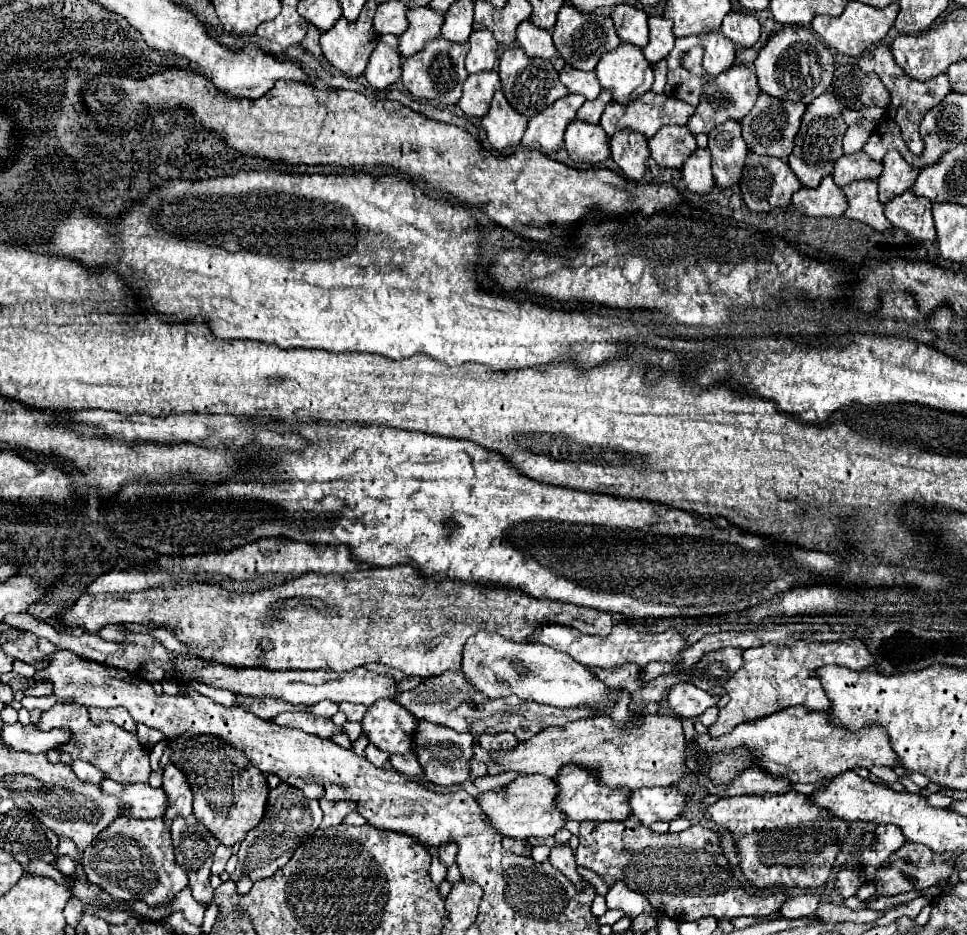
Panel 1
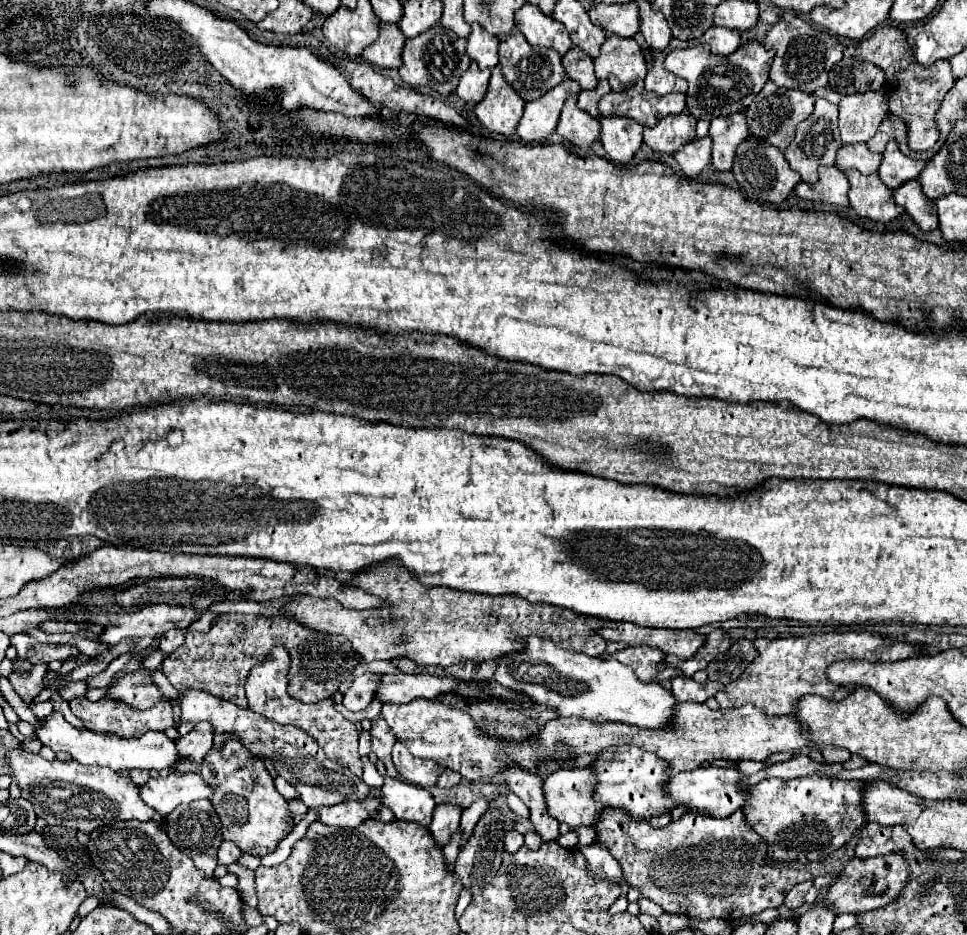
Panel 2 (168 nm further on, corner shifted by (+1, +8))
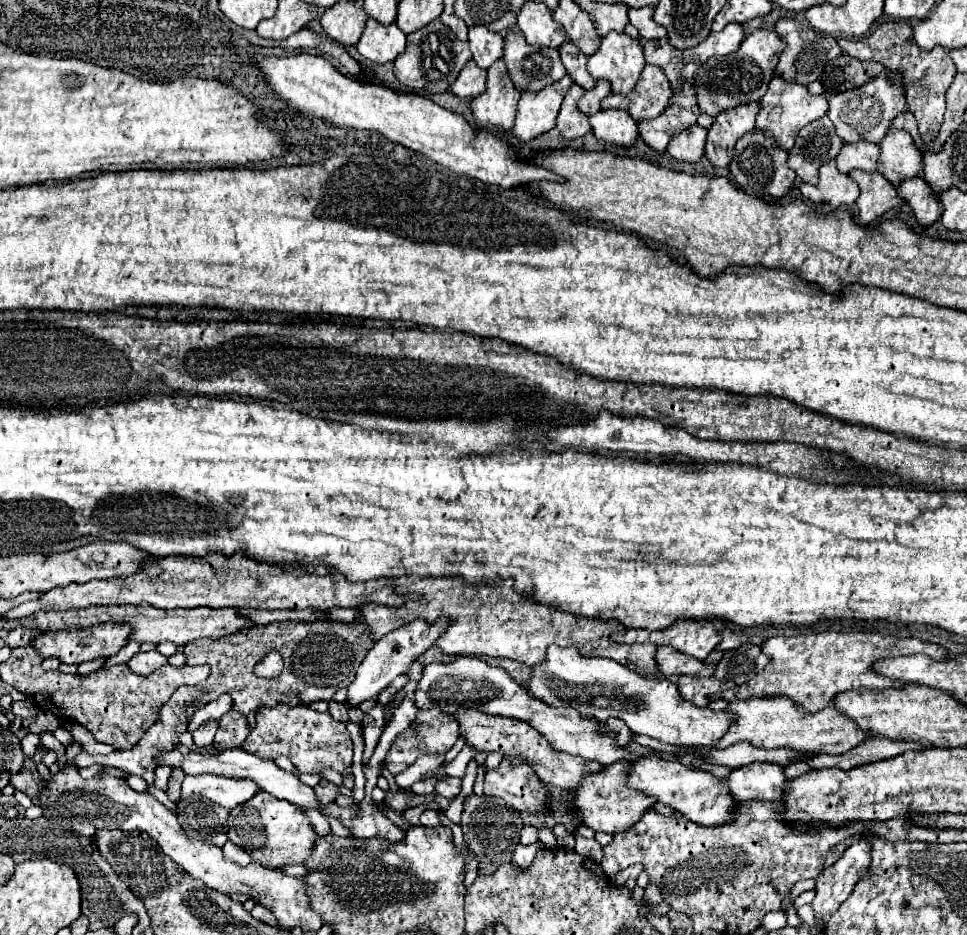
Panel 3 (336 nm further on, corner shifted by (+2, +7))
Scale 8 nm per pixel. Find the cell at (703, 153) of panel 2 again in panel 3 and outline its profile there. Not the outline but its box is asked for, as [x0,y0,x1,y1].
[668,124,706,162]

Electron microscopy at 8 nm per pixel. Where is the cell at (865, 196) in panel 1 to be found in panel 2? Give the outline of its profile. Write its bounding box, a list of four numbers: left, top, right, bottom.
[845,169,903,223]

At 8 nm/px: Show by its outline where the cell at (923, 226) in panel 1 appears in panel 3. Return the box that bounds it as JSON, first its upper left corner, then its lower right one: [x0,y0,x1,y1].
[898,178,942,226]

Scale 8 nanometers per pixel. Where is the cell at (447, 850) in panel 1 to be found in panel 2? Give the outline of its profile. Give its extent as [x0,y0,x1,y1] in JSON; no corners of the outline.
[429,805,463,845]

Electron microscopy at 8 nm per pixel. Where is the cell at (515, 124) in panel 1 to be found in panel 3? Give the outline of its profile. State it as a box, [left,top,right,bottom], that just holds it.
[472,60,520,132]

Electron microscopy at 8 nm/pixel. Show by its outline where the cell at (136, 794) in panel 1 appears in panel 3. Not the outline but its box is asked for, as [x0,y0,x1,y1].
[180,774,258,810]

